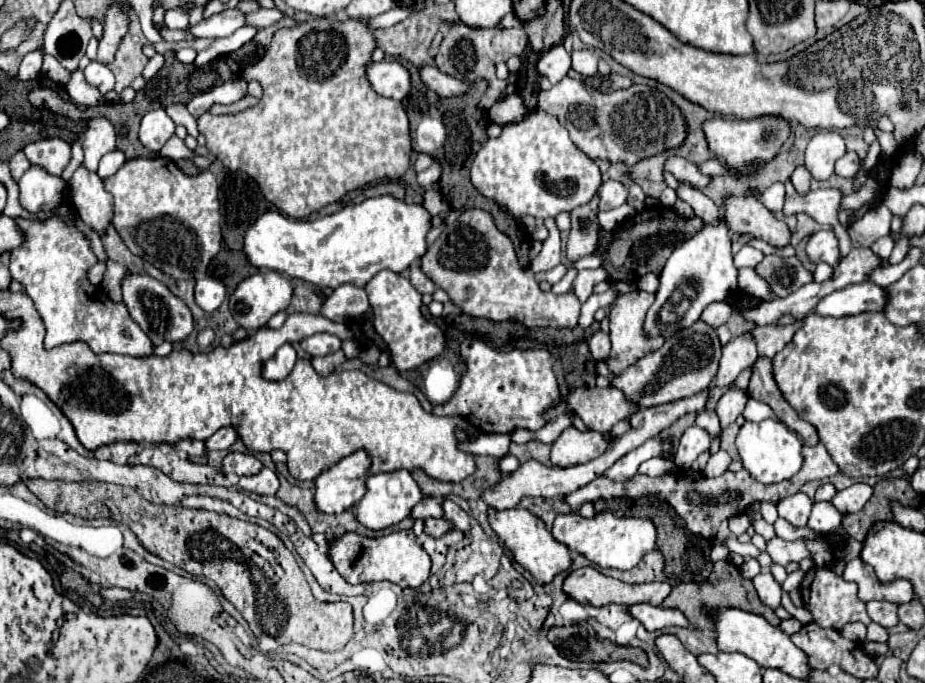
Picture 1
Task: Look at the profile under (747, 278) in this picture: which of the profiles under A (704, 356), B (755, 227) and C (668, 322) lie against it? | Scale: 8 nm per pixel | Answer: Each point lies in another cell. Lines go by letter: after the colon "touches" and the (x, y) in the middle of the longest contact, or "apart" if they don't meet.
A: apart
B: apart
C: touches (736, 279)

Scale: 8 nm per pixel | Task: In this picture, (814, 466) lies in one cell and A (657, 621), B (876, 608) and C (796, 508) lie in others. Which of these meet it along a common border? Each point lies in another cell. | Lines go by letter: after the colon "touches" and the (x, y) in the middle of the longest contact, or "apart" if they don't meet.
A: apart
B: apart
C: touches (787, 496)

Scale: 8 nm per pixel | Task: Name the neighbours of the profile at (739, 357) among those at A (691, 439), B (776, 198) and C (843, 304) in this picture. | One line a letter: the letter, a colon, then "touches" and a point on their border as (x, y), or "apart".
A: apart
B: apart
C: apart

